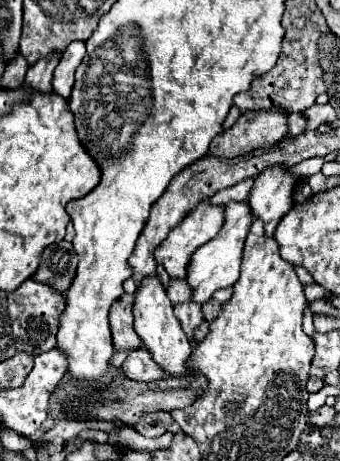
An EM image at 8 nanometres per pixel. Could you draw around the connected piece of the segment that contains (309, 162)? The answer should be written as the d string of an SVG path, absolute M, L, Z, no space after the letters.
M315 157L302 161L293 168L290 168L290 172L297 177L309 177L321 171L324 164L324 158Z

